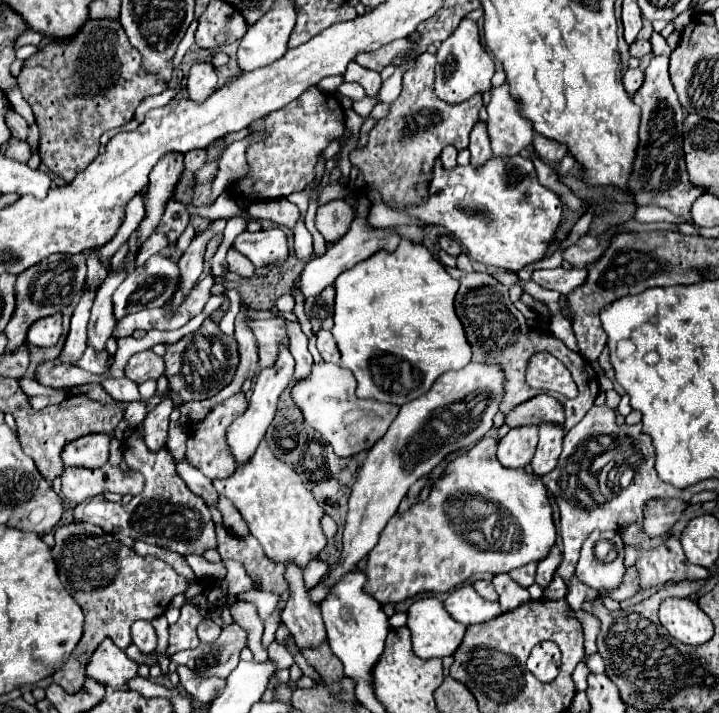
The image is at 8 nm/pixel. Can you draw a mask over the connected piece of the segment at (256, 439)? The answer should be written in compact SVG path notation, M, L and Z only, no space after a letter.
M283 348L281 354L279 354L279 358L277 358L277 364L275 364L273 368L261 370L261 372L257 374L257 382L255 382L255 386L253 386L253 396L251 396L251 400L249 400L249 406L247 406L245 414L241 414L239 418L235 418L235 422L231 422L231 426L227 428L227 446L229 446L229 452L231 452L231 456L235 458L235 464L237 464L237 466L249 462L251 456L255 454L259 442L263 440L263 436L265 436L269 424L271 424L273 418L275 418L279 394L287 388L289 380L293 378L293 366L295 366L295 362L293 362L289 350Z

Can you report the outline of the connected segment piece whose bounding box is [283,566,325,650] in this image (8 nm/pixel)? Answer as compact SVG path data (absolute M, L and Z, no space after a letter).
M287 566L285 578L289 582L291 596L283 610L283 624L289 628L299 650L317 648L325 642L321 610L315 610L315 606L311 606L311 600L307 598L307 588L303 586L303 574L299 568Z

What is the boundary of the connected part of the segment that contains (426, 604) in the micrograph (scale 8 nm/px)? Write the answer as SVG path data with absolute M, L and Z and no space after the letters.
M439 598L417 600L407 614L413 650L419 658L453 656L465 636L465 626L455 622Z

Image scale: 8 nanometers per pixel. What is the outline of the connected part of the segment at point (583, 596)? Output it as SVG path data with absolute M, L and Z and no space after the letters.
M575 574L571 576L571 582L569 582L569 594L567 594L567 604L573 608L573 610L581 610L581 604L585 602L585 600L595 600L597 598L597 592L591 588L591 586L587 586L587 584L583 584Z

